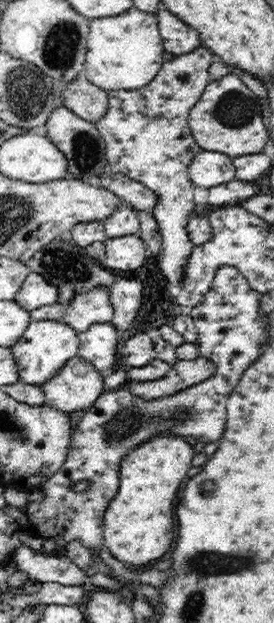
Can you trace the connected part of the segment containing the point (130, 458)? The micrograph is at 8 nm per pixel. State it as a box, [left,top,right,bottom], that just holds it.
[103,434,195,570]

